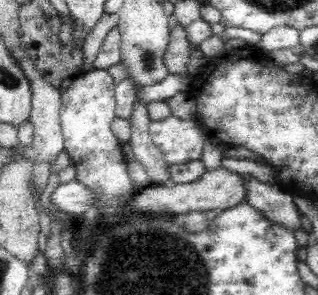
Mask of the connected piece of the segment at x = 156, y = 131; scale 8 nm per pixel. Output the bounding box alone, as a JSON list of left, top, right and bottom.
[149,114,206,165]

